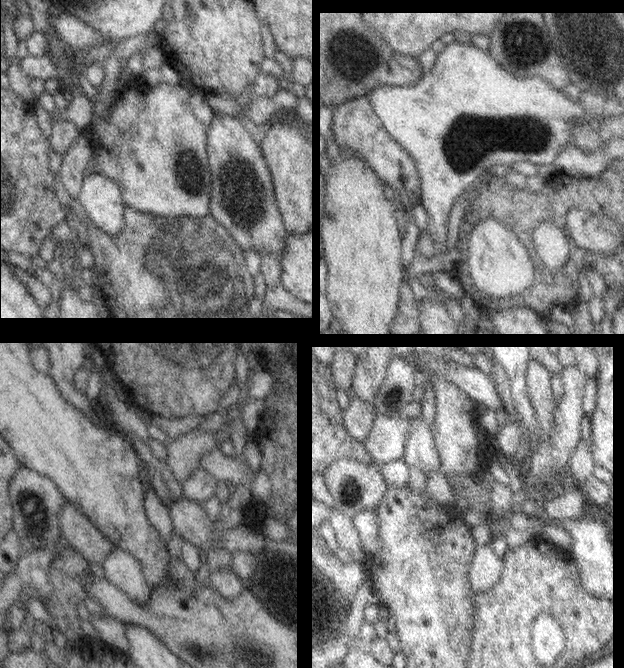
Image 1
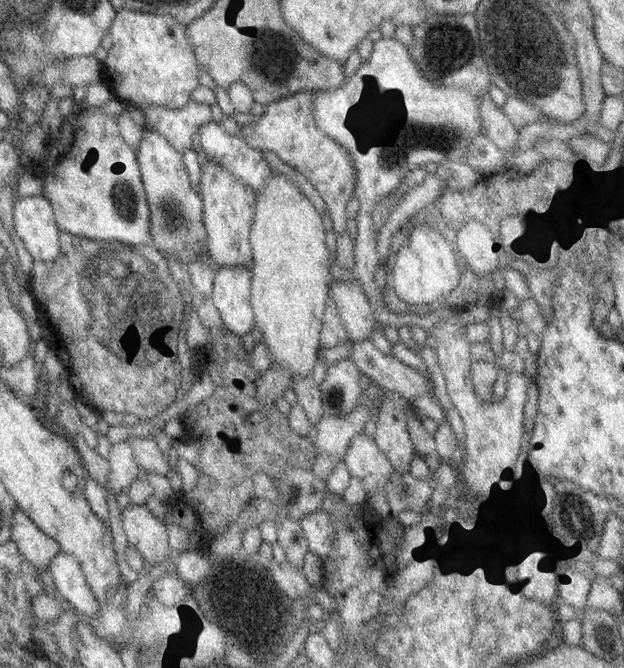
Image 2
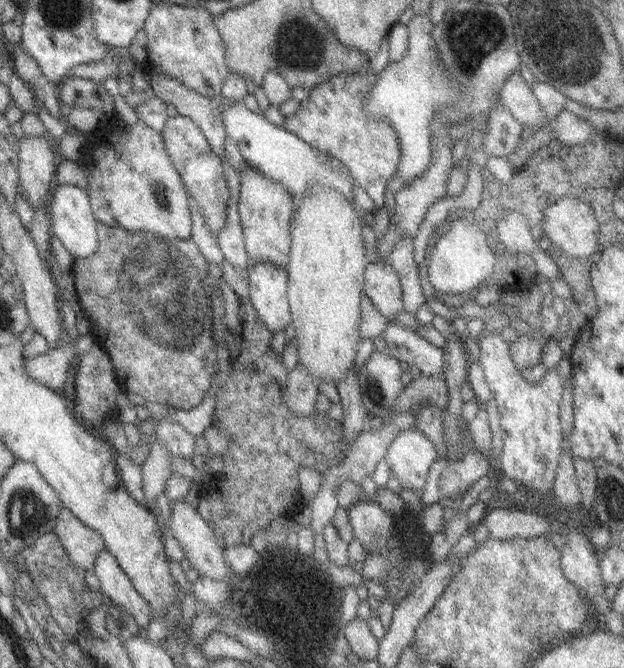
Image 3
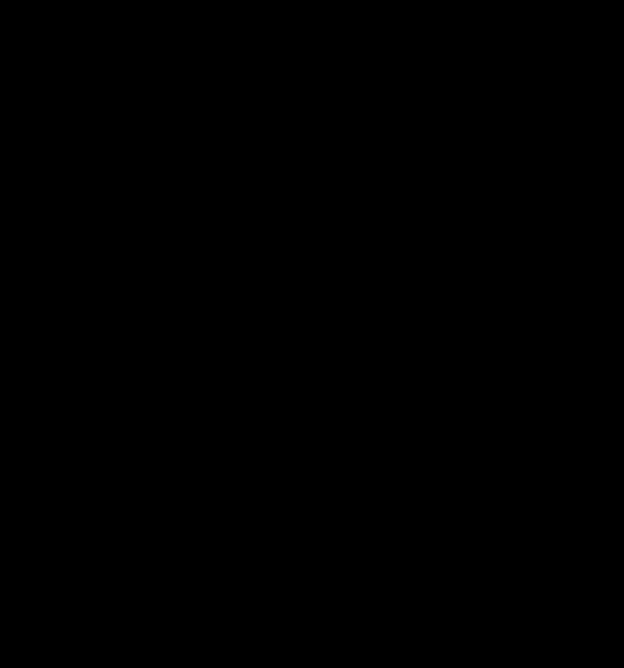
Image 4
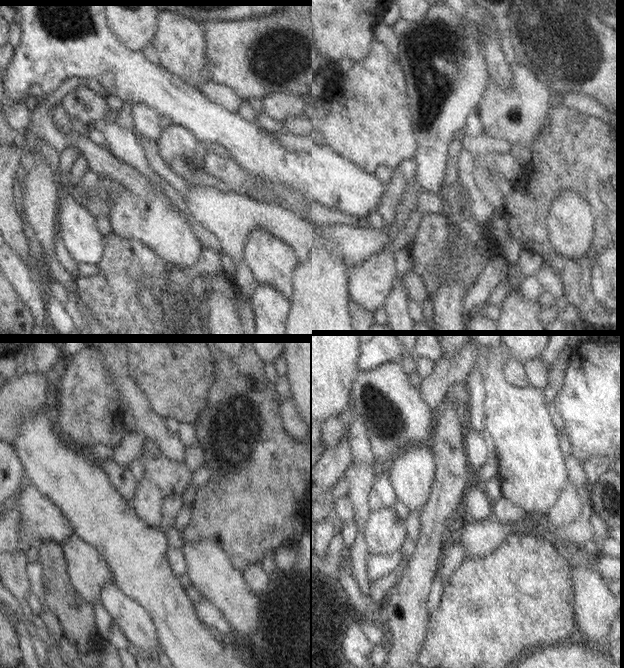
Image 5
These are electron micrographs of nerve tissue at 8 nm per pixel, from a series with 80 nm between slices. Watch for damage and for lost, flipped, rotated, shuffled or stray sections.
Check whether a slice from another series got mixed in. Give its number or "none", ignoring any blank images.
none

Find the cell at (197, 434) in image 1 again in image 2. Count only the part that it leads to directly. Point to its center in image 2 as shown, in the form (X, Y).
(123, 471)

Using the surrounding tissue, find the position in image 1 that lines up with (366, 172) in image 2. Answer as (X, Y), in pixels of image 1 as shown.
(439, 173)

